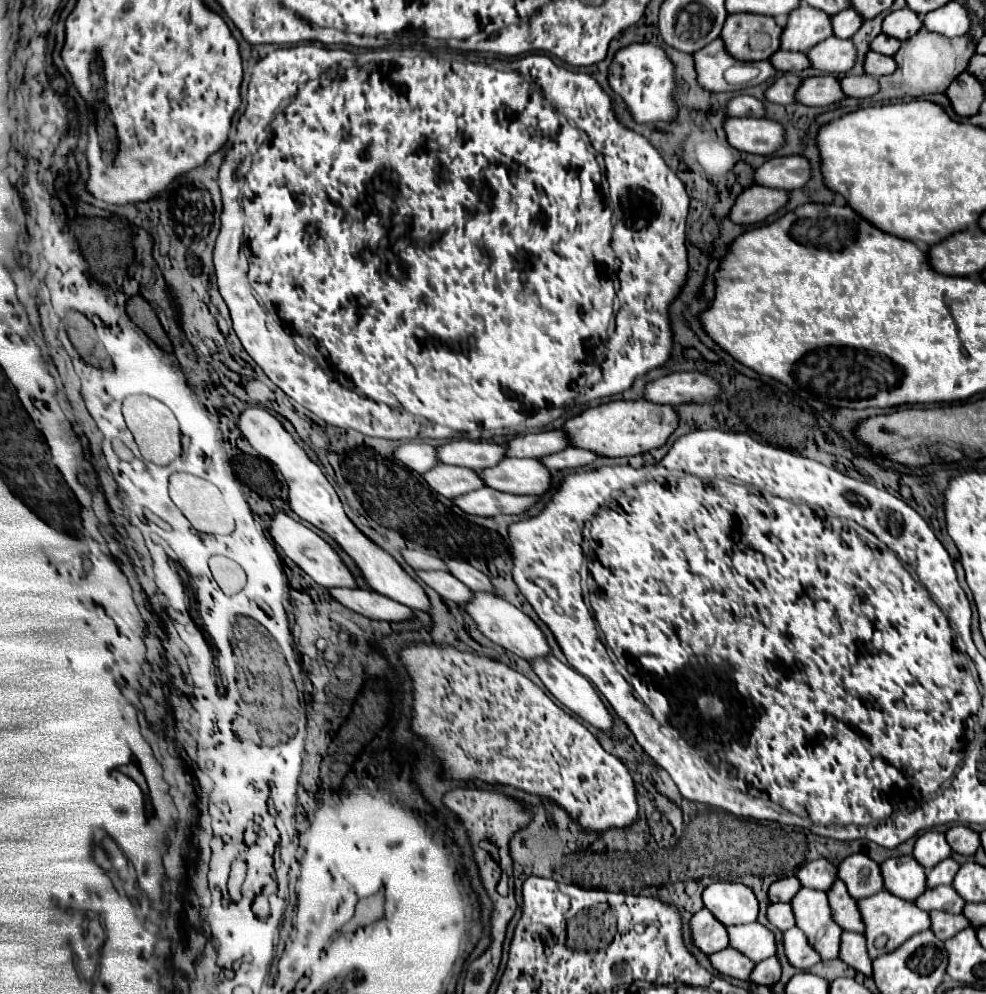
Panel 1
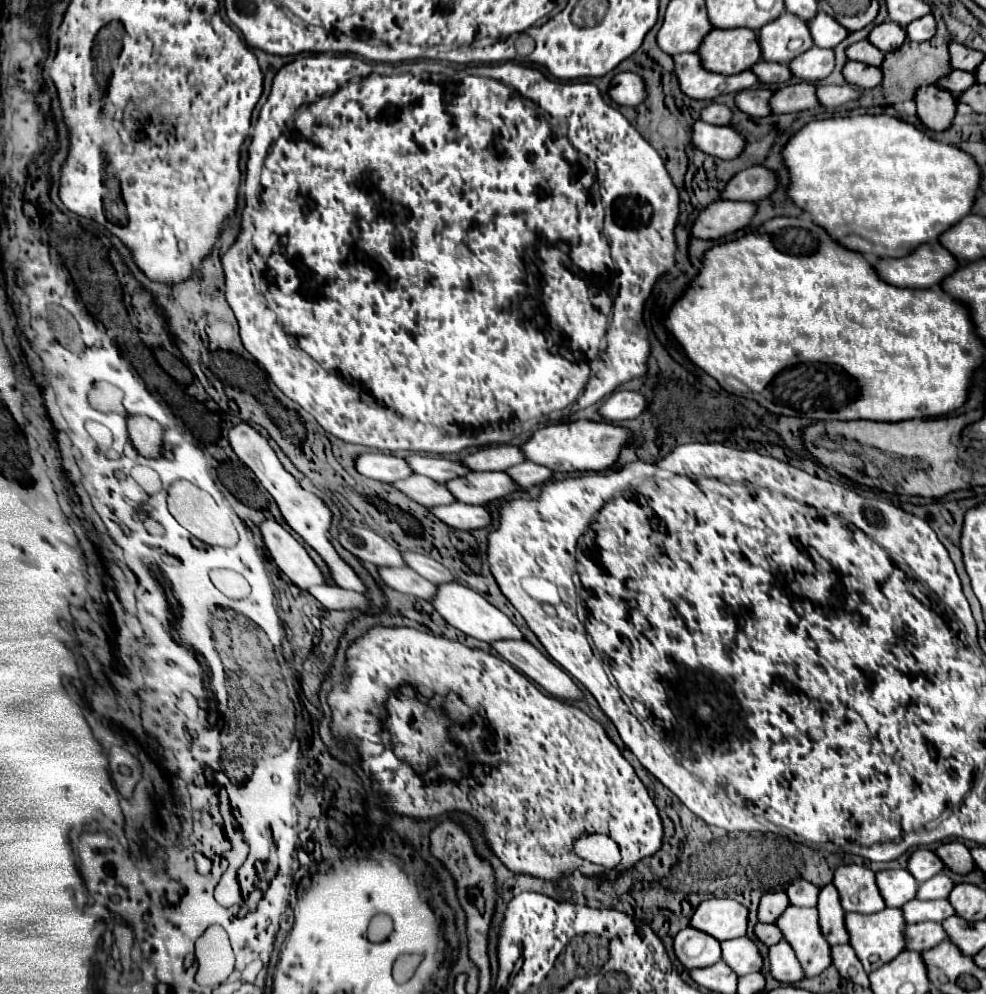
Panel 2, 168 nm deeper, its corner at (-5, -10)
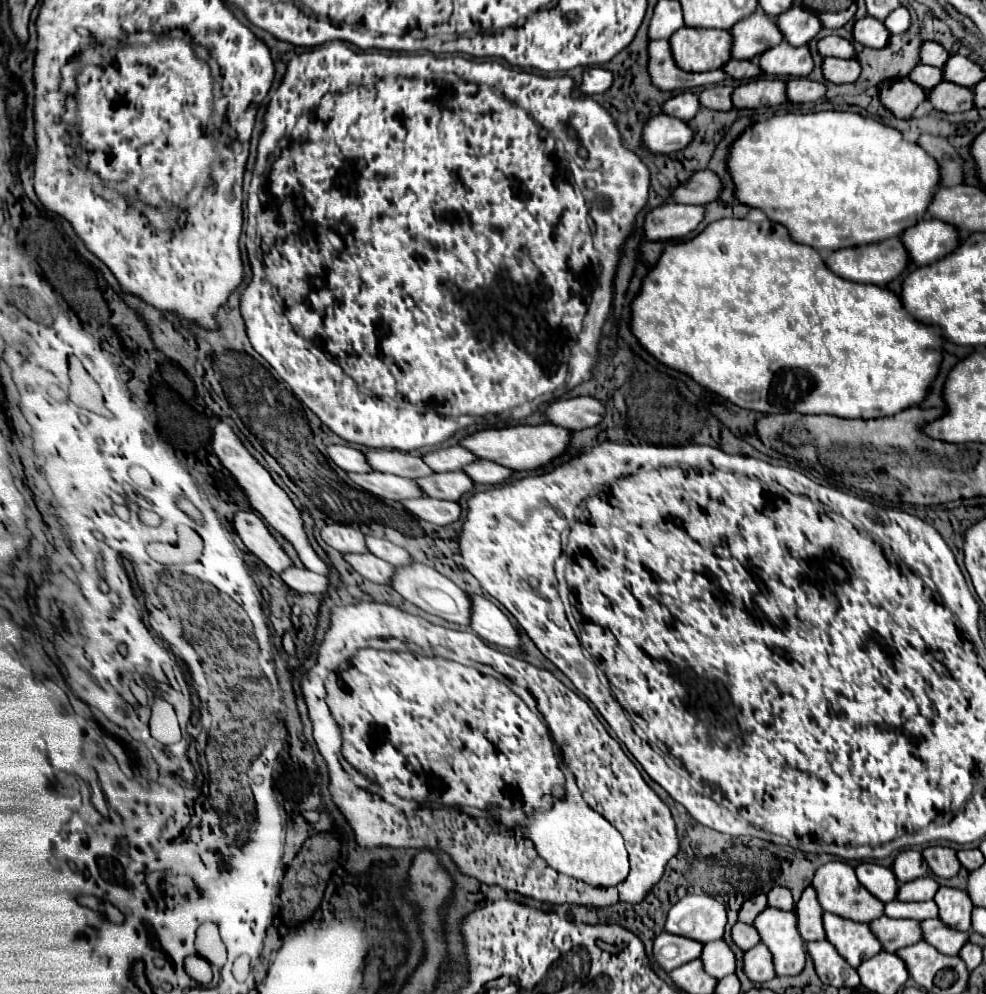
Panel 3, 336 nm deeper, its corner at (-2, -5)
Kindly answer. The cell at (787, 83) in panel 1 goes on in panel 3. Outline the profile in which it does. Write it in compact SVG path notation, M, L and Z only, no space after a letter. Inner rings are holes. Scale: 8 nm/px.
M709 86L699 92L699 102L709 110L731 110L731 92L729 86Z

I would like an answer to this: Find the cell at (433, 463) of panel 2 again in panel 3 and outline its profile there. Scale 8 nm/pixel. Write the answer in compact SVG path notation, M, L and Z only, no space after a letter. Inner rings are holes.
M367 450L365 460L375 472L387 472L403 478L421 478L431 474L419 456L411 456L399 450Z

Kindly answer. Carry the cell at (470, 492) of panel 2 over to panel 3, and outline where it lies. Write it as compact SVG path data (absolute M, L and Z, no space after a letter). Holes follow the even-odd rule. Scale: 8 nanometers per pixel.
M443 472L443 474L431 474L415 480L419 490L425 496L441 498L441 500L459 500L461 494L469 492L473 488L473 482L463 472Z

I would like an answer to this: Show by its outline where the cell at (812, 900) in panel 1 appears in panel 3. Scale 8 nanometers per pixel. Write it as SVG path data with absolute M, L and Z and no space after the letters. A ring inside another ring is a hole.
M765 908L753 922L761 942L769 948L777 976L795 976L805 966L805 942L797 930L797 916L779 908Z

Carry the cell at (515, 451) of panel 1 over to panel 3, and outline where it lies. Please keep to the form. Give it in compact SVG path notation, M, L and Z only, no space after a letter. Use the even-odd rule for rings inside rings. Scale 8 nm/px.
M451 446L451 448L439 448L433 452L427 452L421 456L427 466L433 472L451 472L451 470L459 470L465 464L471 464L475 460L475 456L463 448Z

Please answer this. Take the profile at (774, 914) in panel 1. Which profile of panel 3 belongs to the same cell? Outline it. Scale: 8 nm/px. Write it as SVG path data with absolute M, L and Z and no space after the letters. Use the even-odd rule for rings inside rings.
M737 922L733 926L733 930L731 930L731 940L733 940L733 944L737 944L745 952L745 950L753 948L759 942L759 934L757 934L757 930L753 926Z

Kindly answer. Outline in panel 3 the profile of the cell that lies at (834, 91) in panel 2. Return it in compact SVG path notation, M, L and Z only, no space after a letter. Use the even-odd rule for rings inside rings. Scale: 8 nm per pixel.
M791 78L787 80L787 100L795 104L815 102L825 94L825 84L811 82L807 78Z

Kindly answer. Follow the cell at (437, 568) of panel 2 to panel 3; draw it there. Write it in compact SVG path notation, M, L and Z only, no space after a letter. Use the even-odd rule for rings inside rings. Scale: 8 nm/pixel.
M365 536L365 540L367 540L367 550L369 550L371 554L375 554L377 558L381 558L381 560L393 564L393 566L413 562L413 558L409 556L409 552L405 552L403 548L395 546L395 544L389 542L389 540L375 538L375 536Z

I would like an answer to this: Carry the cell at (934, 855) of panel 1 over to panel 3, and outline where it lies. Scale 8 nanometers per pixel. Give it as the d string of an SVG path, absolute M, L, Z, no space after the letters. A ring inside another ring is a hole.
M903 850L903 852L897 854L891 870L895 872L897 882L901 884L901 882L909 882L909 880L925 876L929 868L927 868L921 852L917 852L917 850Z

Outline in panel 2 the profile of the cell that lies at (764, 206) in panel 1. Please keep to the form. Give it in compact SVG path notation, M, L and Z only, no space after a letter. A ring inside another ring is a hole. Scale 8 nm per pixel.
M716 201L700 213L692 235L700 239L718 239L750 227L758 207L746 201Z

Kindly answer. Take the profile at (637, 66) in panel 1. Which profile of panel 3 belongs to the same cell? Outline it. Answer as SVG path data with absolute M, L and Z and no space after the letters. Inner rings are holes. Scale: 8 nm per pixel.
M587 68L583 72L583 80L581 84L577 86L577 92L579 94L585 94L585 96L593 96L593 94L599 94L599 92L605 92L607 88L611 88L611 82L613 82L613 74L603 70L603 68Z

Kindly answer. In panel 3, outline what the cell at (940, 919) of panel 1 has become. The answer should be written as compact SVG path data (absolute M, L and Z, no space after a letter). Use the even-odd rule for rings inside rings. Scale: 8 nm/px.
M881 916L869 924L875 938L881 940L885 952L897 952L899 948L911 946L921 940L921 928L915 920L893 920Z

